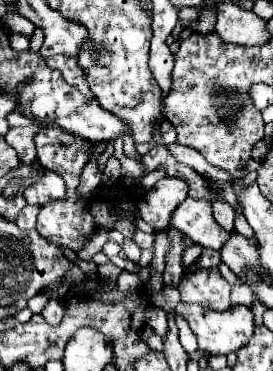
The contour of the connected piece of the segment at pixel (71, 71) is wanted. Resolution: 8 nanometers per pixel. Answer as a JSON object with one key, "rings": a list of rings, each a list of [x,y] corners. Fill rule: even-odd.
{"rings":[[[52,56],[52,58],[48,60],[48,64],[50,64],[50,68],[58,70],[58,72],[62,74],[62,78],[64,78],[70,86],[78,88],[78,90],[90,100],[92,92],[90,92],[90,88],[88,88],[88,84],[86,84],[84,70],[80,68],[80,64],[78,64],[76,60],[70,60],[70,58],[66,58],[66,56]]]}

